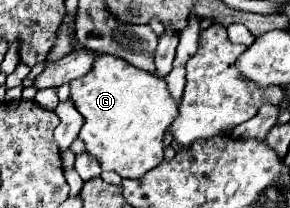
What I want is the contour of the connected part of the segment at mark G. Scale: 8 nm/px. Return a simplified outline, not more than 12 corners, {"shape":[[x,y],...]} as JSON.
{"shape":[[94,54],[70,82],[86,152],[122,178],[162,162],[164,80]]}

